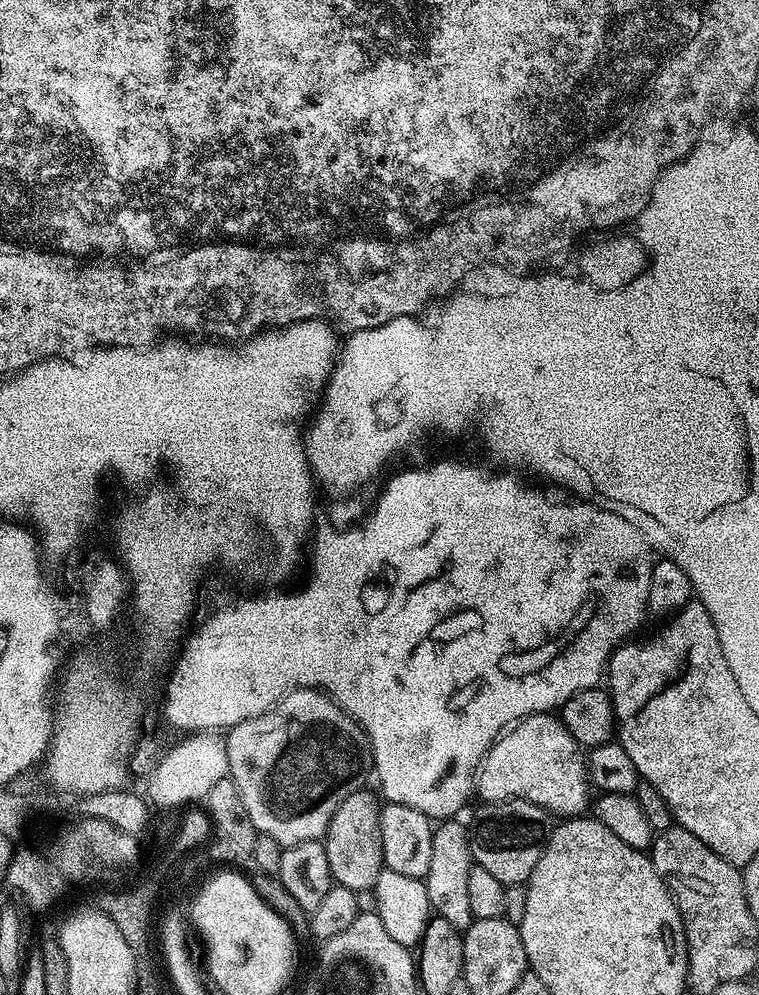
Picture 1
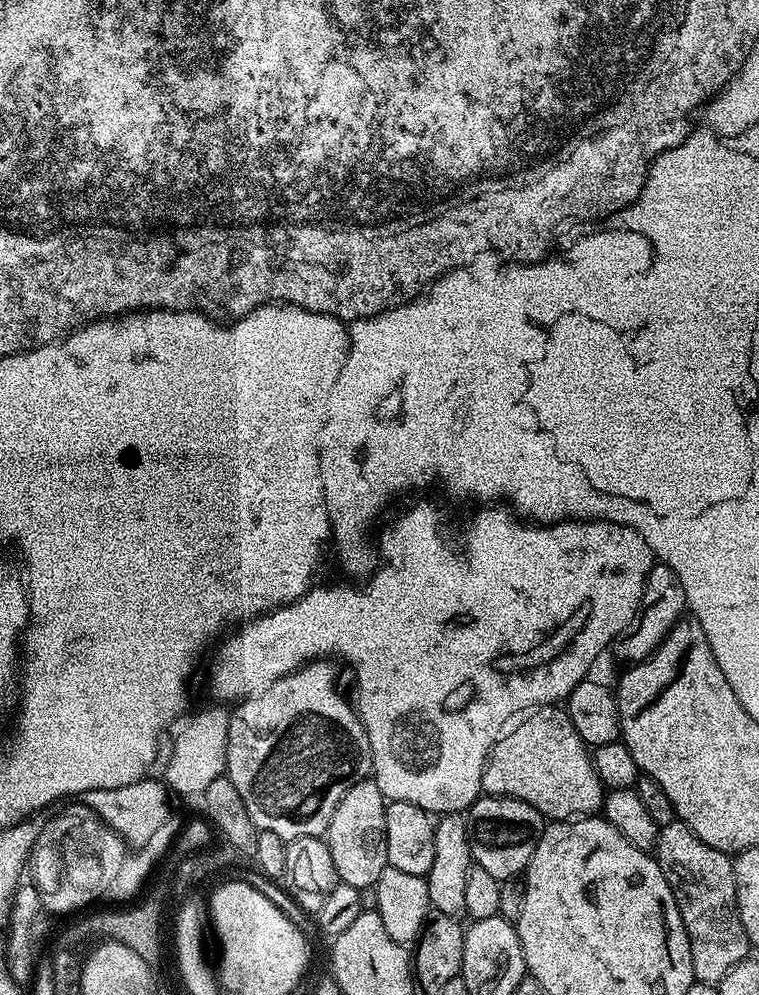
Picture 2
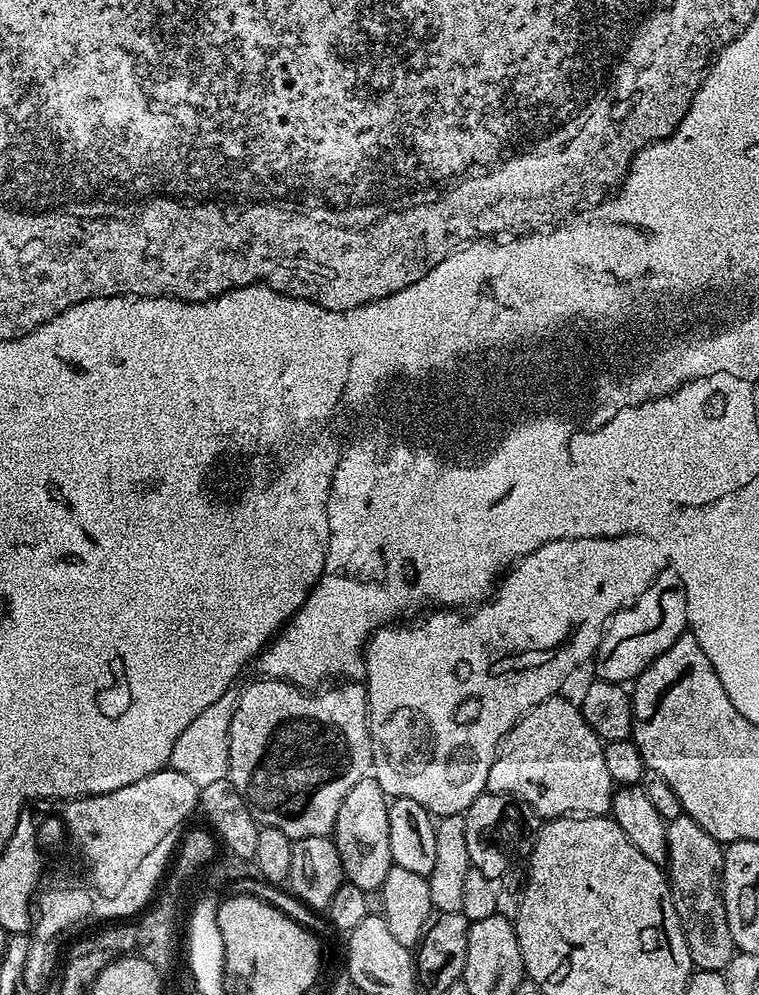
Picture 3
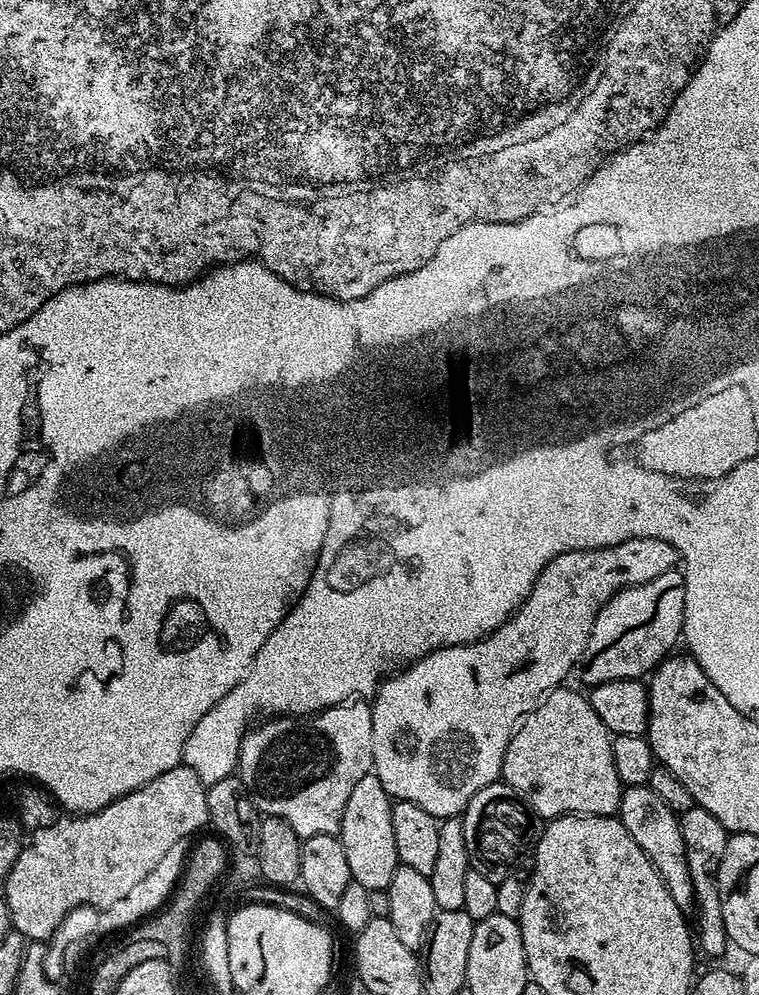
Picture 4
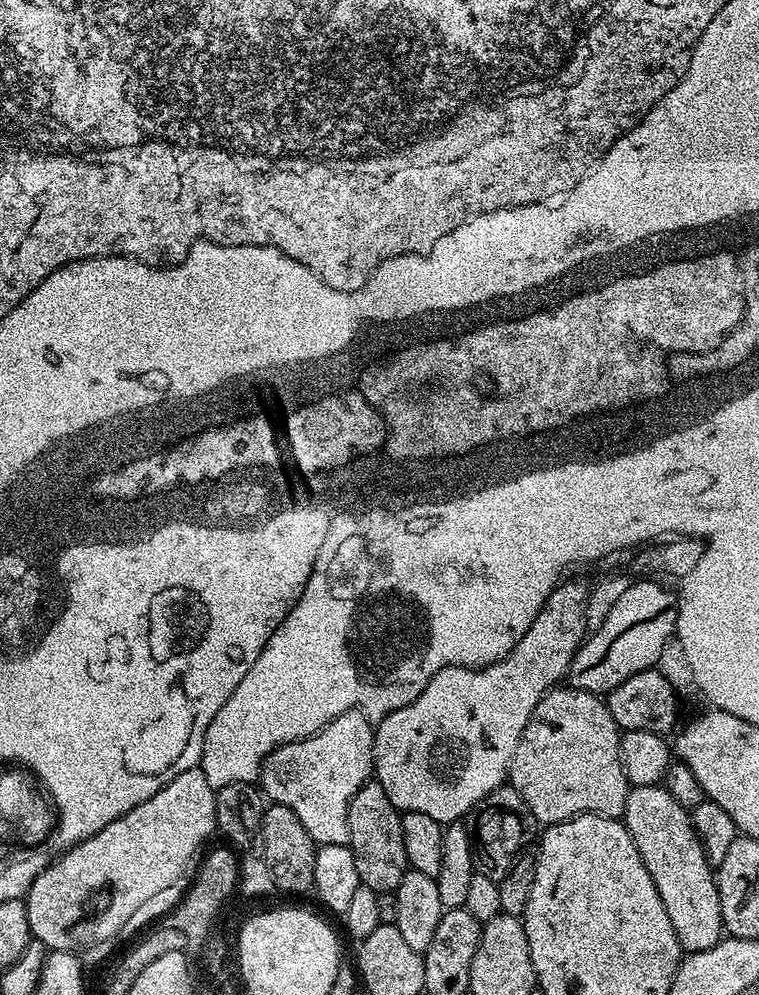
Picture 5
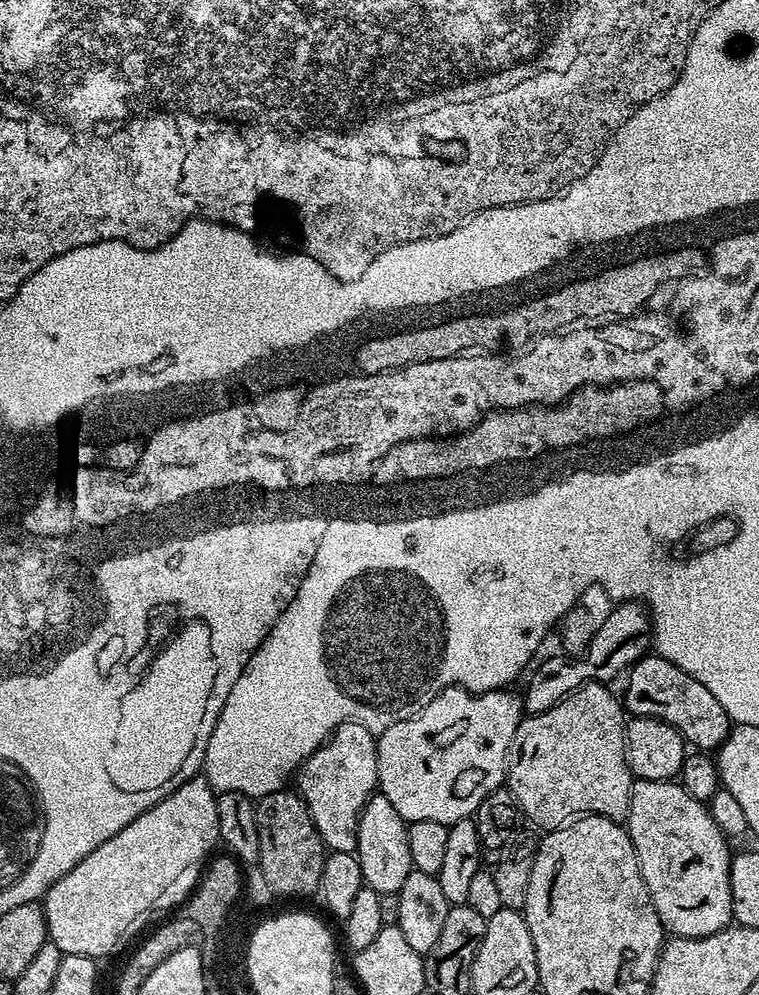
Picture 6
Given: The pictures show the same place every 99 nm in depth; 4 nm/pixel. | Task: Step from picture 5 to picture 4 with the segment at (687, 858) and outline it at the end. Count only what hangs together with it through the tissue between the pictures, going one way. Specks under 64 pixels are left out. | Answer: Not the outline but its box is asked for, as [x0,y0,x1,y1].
[618,784,696,909]

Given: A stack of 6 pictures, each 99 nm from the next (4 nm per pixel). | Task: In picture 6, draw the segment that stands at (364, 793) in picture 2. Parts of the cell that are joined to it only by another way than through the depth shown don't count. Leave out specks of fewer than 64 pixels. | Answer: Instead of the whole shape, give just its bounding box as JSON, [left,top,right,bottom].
[354,794,414,894]

